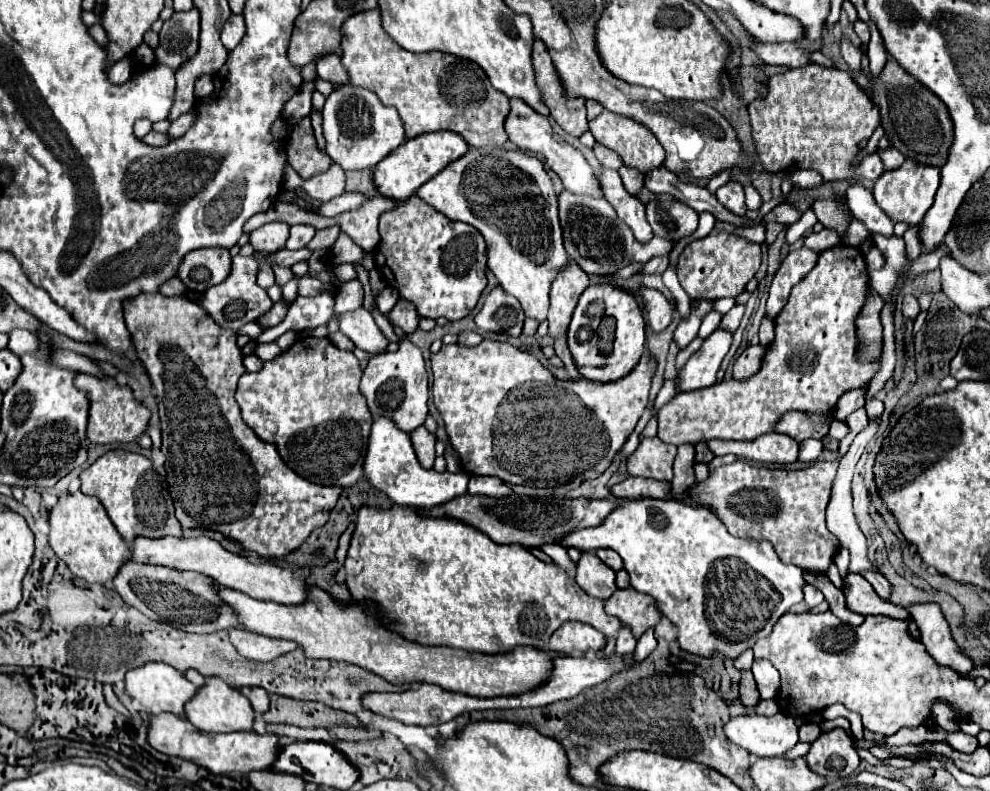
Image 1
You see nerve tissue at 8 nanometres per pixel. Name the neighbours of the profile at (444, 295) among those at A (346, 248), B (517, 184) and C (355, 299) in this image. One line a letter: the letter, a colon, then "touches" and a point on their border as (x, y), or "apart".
A: touches (373, 259)
B: touches (459, 221)
C: apart

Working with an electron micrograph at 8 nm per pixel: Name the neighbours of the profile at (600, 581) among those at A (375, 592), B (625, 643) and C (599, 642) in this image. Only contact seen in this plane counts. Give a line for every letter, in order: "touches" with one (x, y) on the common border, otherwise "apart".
A: touches (586, 591)
B: apart
C: apart

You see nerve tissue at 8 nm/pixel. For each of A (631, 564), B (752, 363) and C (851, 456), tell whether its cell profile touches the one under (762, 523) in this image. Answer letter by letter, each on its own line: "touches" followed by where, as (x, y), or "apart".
A: touches (748, 539)
B: apart
C: touches (827, 506)

